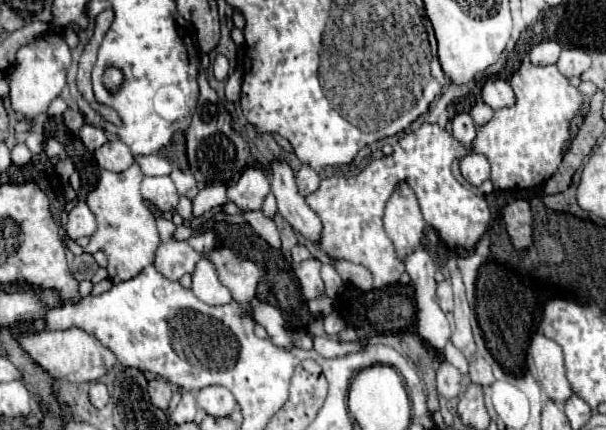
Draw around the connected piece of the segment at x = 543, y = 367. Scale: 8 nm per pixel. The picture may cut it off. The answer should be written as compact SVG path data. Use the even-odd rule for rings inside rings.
M538 333L530 343L530 357L548 399L552 399L556 405L564 405L572 395L572 387L566 379L562 349L558 347L558 343Z

